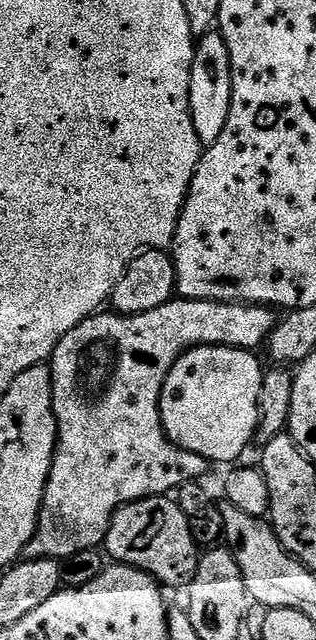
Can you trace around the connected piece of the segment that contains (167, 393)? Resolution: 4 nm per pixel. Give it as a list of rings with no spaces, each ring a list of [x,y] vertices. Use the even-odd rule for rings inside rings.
[[[198,346],[186,351],[166,376],[160,397],[160,415],[168,439],[186,452],[207,458],[212,464],[240,460],[235,458],[242,457],[244,449],[253,445],[256,426],[260,422],[260,393],[265,367],[260,366],[256,357],[253,351],[233,346]]]

